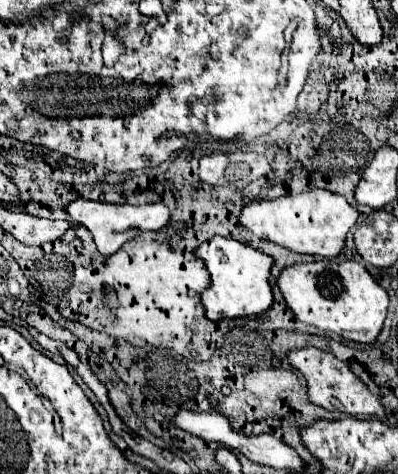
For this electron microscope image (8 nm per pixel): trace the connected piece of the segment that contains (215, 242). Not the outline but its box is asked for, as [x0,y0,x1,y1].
[197,236,273,320]

